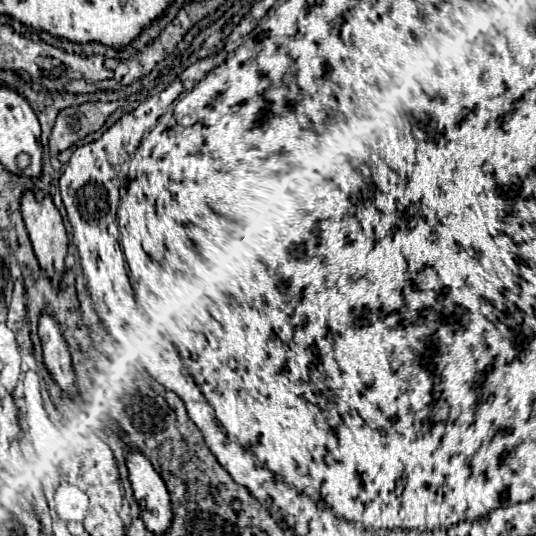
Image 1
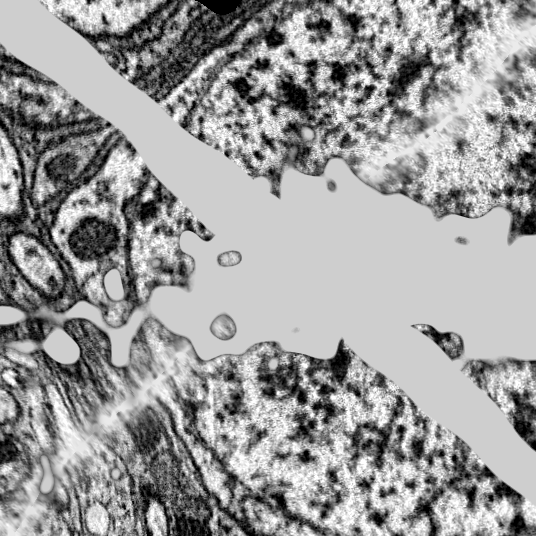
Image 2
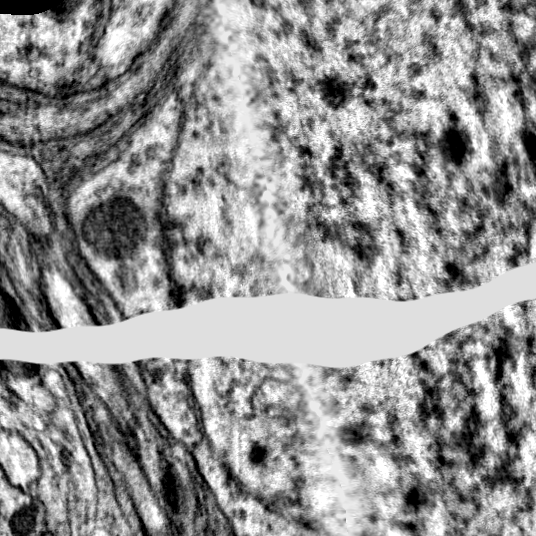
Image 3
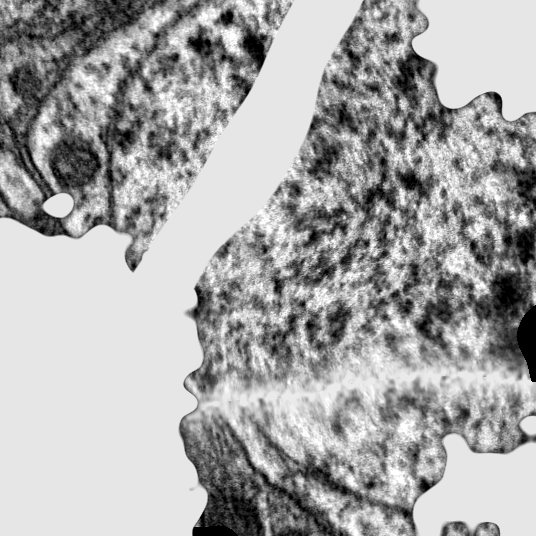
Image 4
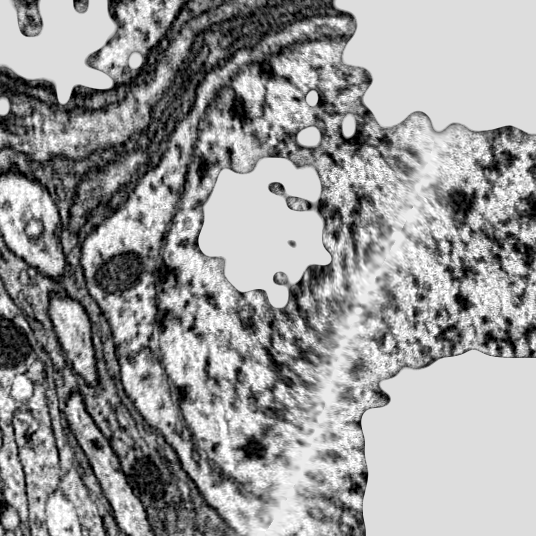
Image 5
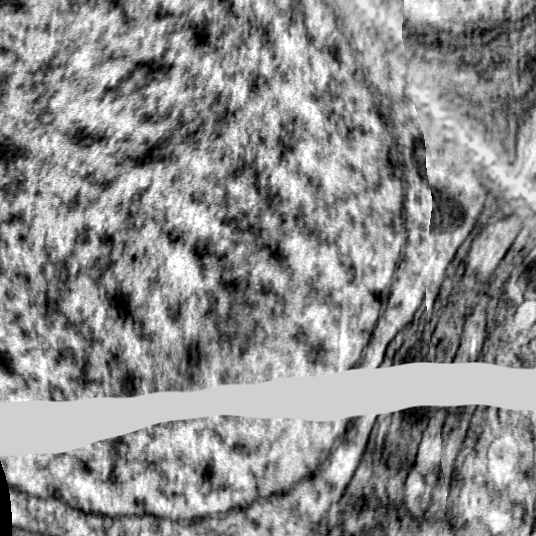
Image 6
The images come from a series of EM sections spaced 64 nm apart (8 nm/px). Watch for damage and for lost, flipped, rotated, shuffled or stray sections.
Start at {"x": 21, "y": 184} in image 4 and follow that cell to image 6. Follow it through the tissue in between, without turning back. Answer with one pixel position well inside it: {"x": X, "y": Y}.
{"x": 488, "y": 247}

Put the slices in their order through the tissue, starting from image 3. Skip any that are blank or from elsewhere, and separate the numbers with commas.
3, 5, 6, 1, 2, 4

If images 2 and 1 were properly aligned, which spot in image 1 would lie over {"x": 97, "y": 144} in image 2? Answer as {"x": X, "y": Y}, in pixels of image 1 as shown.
{"x": 104, "y": 107}

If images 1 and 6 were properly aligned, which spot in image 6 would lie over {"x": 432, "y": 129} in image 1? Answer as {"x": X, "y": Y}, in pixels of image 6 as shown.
{"x": 124, "y": 83}

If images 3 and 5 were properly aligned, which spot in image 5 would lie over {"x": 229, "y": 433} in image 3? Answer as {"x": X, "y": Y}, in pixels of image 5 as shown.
{"x": 214, "y": 423}

